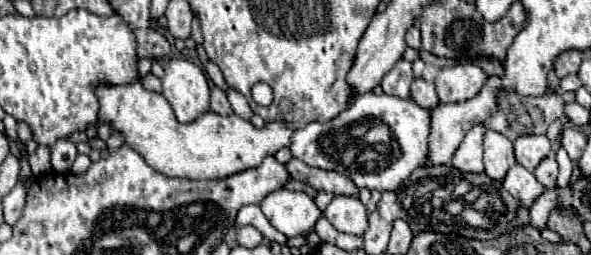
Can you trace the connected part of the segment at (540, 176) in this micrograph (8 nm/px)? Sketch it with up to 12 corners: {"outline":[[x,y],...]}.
{"outline":[[551,152],[533,170],[535,178],[545,186],[555,186],[557,160]]}

